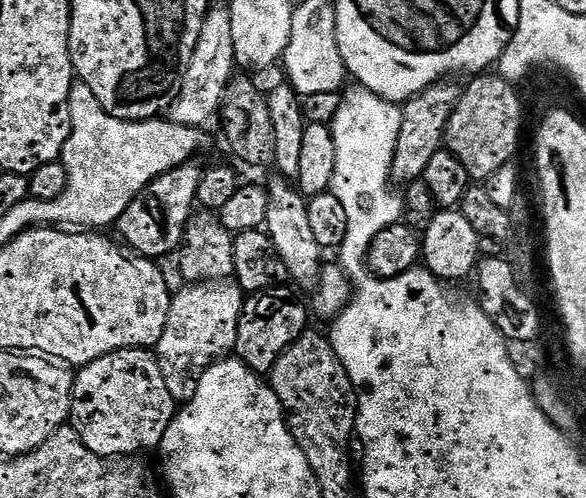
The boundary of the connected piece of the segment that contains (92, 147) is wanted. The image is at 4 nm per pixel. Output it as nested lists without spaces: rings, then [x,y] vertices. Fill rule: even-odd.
[[[81,82],[75,83],[71,90],[70,114],[71,136],[63,146],[60,160],[42,164],[42,168],[28,178],[28,193],[31,196],[20,201],[16,209],[19,231],[61,226],[104,230],[110,224],[115,225],[122,212],[149,183],[174,167],[187,165],[196,150],[202,149],[206,142],[199,127],[180,125],[170,118],[130,122],[110,116],[89,86]]]

